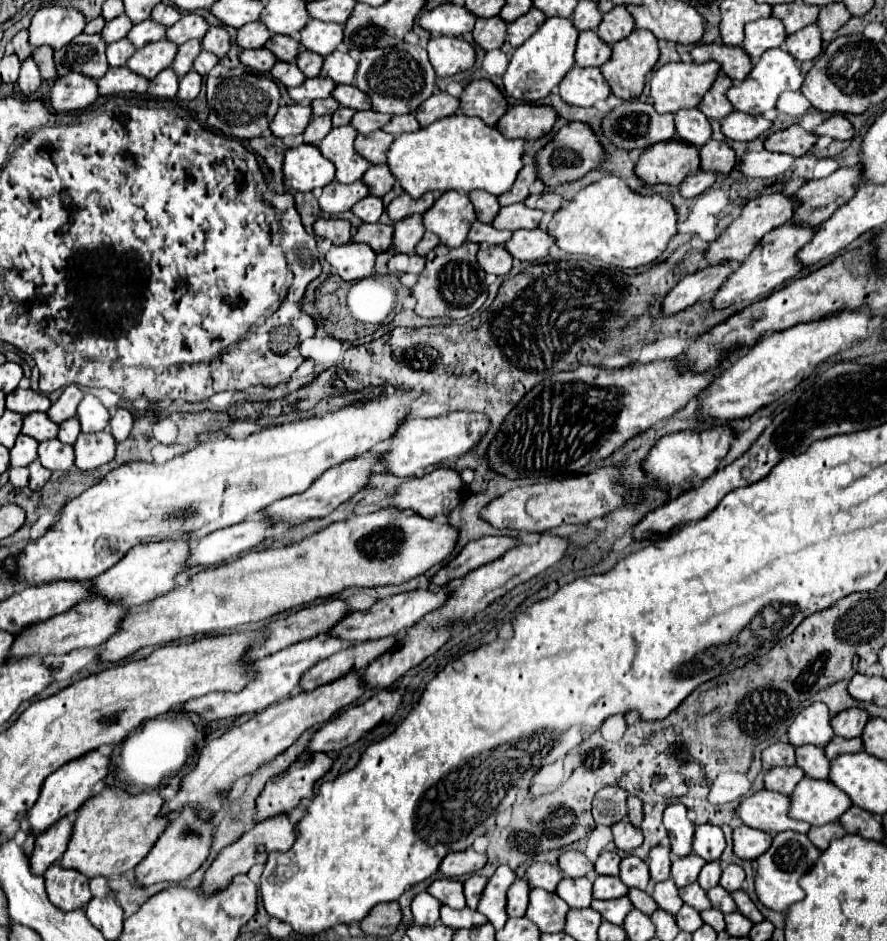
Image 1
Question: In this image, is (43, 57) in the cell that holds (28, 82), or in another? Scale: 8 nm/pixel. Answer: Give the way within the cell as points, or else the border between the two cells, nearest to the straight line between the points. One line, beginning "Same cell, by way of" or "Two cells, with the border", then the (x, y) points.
Two cells, with the border (31, 57), (35, 61), (35, 64), (37, 64), (37, 66), (39, 67), (39, 72), (42, 81)

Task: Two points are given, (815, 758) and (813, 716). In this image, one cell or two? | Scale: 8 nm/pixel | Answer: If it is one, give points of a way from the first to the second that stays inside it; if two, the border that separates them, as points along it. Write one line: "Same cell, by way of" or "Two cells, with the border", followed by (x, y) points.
Two cells, with the border (796, 749), (799, 746), (804, 746), (807, 744), (823, 747)

